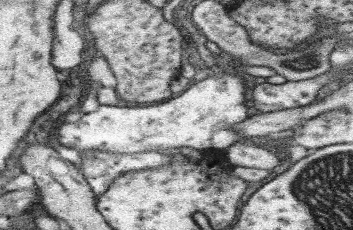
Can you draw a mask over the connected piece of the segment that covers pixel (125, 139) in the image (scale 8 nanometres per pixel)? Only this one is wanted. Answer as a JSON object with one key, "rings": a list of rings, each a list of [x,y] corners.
{"rings":[[[238,74],[209,75],[197,83],[187,86],[179,97],[169,97],[157,105],[149,107],[109,107],[99,105],[92,113],[81,114],[76,122],[65,121],[58,127],[59,145],[77,150],[77,155],[93,152],[109,154],[133,154],[140,152],[174,152],[176,148],[188,147],[199,151],[225,151],[235,141],[242,138],[232,131],[231,126],[249,117],[245,103],[245,80]]]}

